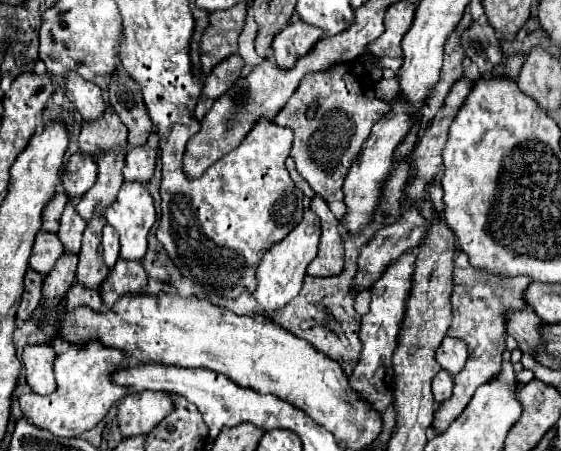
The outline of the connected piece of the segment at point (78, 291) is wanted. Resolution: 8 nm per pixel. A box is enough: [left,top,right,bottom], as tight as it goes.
[65,282,103,310]

